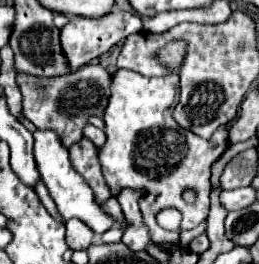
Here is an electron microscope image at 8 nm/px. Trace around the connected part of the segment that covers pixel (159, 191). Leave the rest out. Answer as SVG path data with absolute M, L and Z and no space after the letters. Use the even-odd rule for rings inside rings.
M117 69L111 75L111 95L103 113L107 141L99 149L99 161L103 167L105 183L109 185L111 193L119 193L125 187L139 193L139 209L155 243L179 241L179 233L165 231L155 223L157 211L165 207L175 207L181 211L183 231L195 229L201 221L207 219L211 163L217 161L227 149L225 127L219 127L207 141L179 127L171 117L177 99L179 99L177 77L173 75L143 77L129 69ZM185 191L195 193L193 203L187 203L183 199Z

